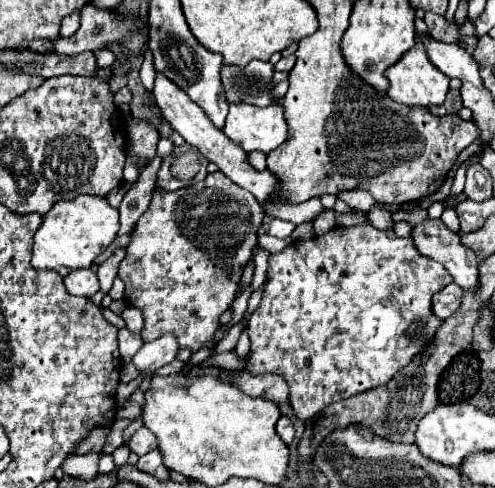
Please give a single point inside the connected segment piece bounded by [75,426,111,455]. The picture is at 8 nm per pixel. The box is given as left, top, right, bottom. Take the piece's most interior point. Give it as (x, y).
(94, 442)

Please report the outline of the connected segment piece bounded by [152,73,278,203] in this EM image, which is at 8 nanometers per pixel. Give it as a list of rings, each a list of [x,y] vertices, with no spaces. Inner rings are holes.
[[[156,73],[156,87],[152,91],[154,101],[158,105],[158,109],[162,111],[162,117],[166,117],[166,121],[170,121],[172,129],[178,131],[186,143],[190,143],[192,147],[196,147],[208,161],[216,163],[218,169],[230,177],[236,185],[240,185],[242,189],[248,189],[260,203],[266,201],[266,197],[274,195],[274,189],[278,187],[278,179],[276,175],[272,175],[270,171],[256,171],[252,169],[252,165],[248,163],[248,153],[242,149],[242,145],[238,145],[236,141],[230,141],[230,137],[224,135],[222,129],[218,129],[202,109],[198,109],[198,105],[194,105],[194,101],[190,101],[190,97],[186,97],[186,93],[182,93],[182,89],[178,89],[178,85],[174,85],[164,73]]]

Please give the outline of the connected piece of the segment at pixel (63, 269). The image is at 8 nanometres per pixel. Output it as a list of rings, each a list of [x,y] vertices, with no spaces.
[[[78,195],[72,201],[58,201],[42,217],[42,225],[34,235],[30,263],[34,269],[52,269],[62,277],[76,269],[88,269],[94,259],[116,239],[118,229],[118,209],[110,207],[104,197]]]

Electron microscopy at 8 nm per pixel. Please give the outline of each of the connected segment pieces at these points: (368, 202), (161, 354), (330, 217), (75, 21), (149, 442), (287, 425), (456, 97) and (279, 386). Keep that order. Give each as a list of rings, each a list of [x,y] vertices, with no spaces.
[[[342,191],[338,195],[338,199],[342,199],[344,203],[348,203],[350,207],[360,209],[360,211],[370,211],[370,207],[376,203],[366,191]]]
[[[166,333],[156,341],[144,343],[142,349],[132,357],[132,363],[136,365],[136,369],[140,373],[156,371],[156,369],[168,365],[172,359],[176,359],[178,351],[180,351],[180,345],[178,345],[176,337]]]
[[[326,211],[326,213],[322,213],[314,223],[314,231],[316,231],[316,235],[322,235],[322,233],[326,233],[326,231],[330,231],[332,227],[334,227],[334,213],[330,213],[330,211]]]
[[[75,11],[65,17],[61,22],[60,35],[62,37],[71,37],[80,26],[80,11]]]
[[[140,427],[140,429],[134,433],[134,437],[130,439],[128,447],[130,447],[130,451],[134,451],[138,457],[142,457],[142,455],[158,449],[158,443],[156,443],[156,437],[154,437],[146,427]]]
[[[280,417],[280,419],[278,419],[276,431],[278,431],[280,439],[282,439],[286,445],[292,443],[292,439],[294,439],[294,427],[292,427],[292,421],[290,421],[288,417]]]
[[[448,91],[446,101],[444,101],[440,107],[434,107],[434,109],[430,109],[430,111],[432,111],[434,115],[448,115],[448,113],[458,113],[460,107],[462,107],[460,91]]]
[[[222,371],[220,379],[232,381],[240,391],[250,397],[264,397],[274,403],[288,403],[288,385],[280,375],[256,375],[252,377],[248,371],[240,371],[238,379],[232,379],[228,371]]]

